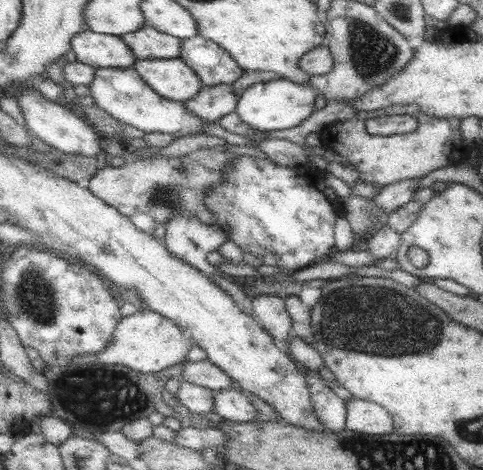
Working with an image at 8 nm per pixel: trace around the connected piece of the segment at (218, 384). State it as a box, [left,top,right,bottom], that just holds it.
[183,359,236,393]

